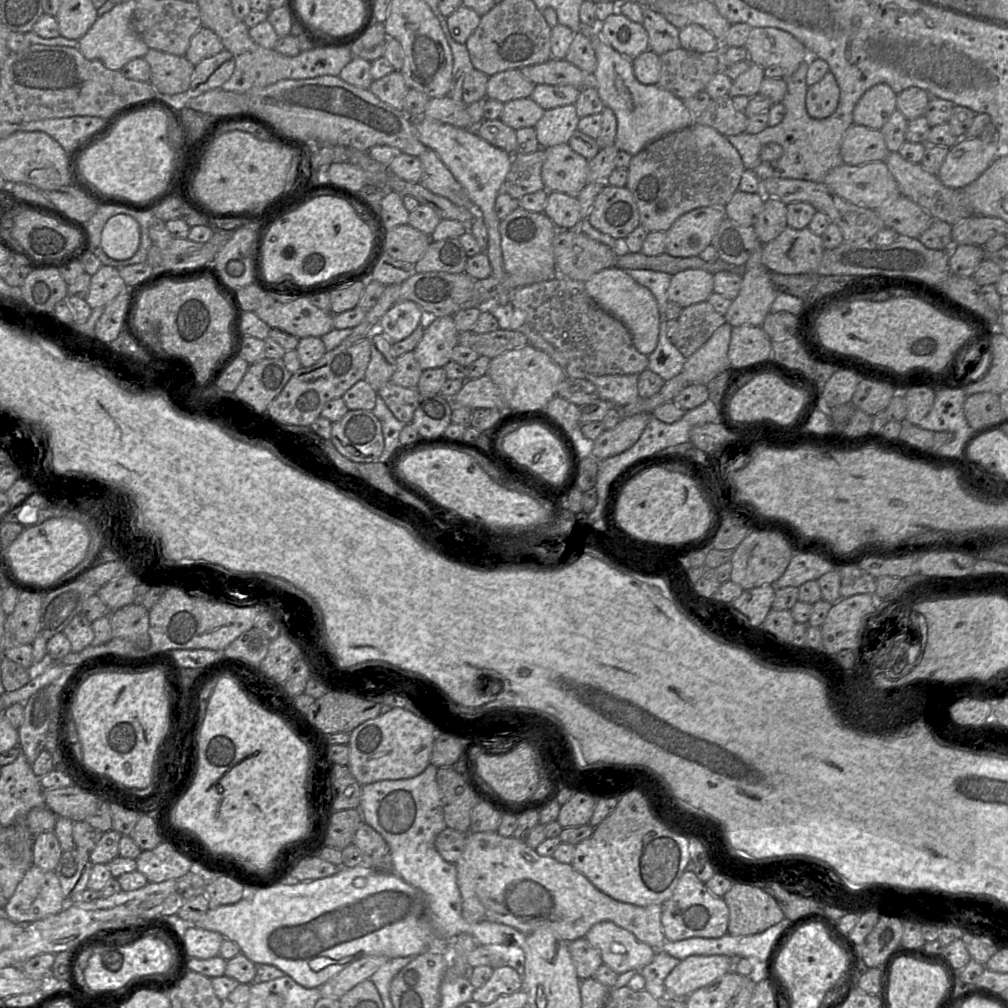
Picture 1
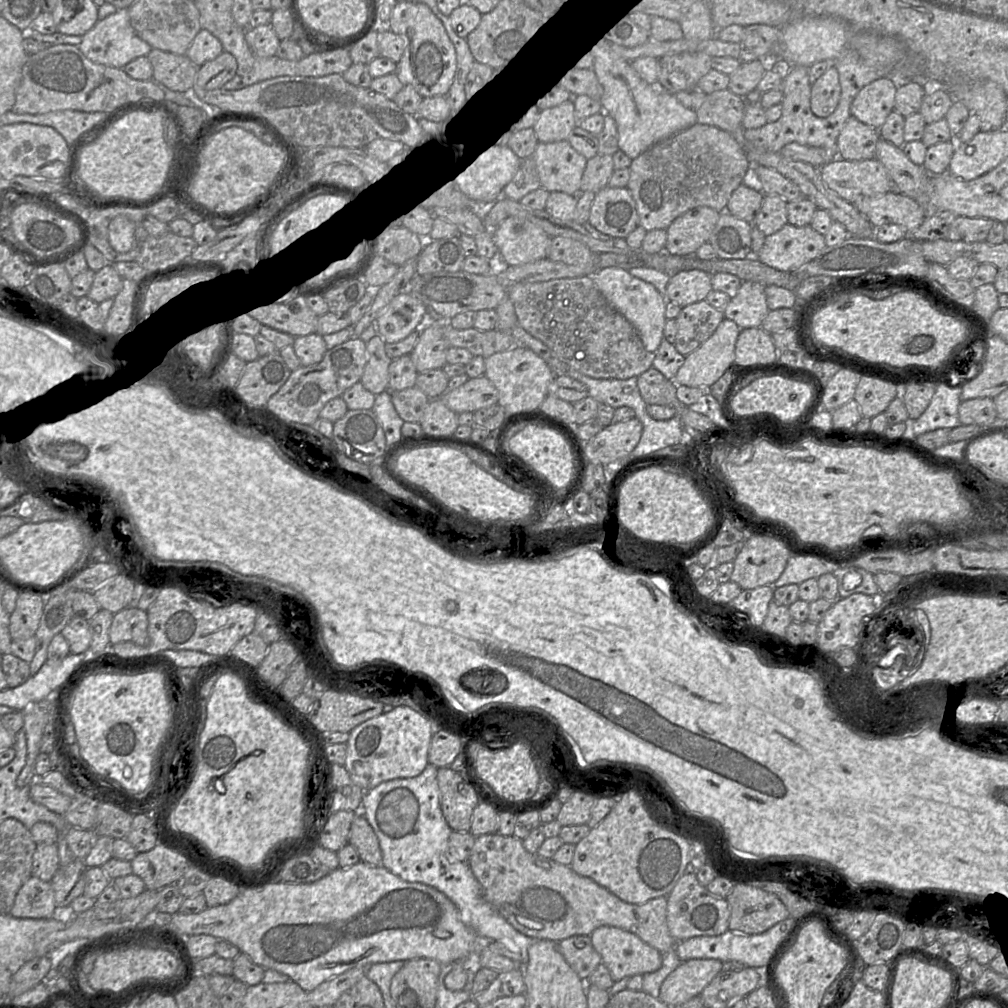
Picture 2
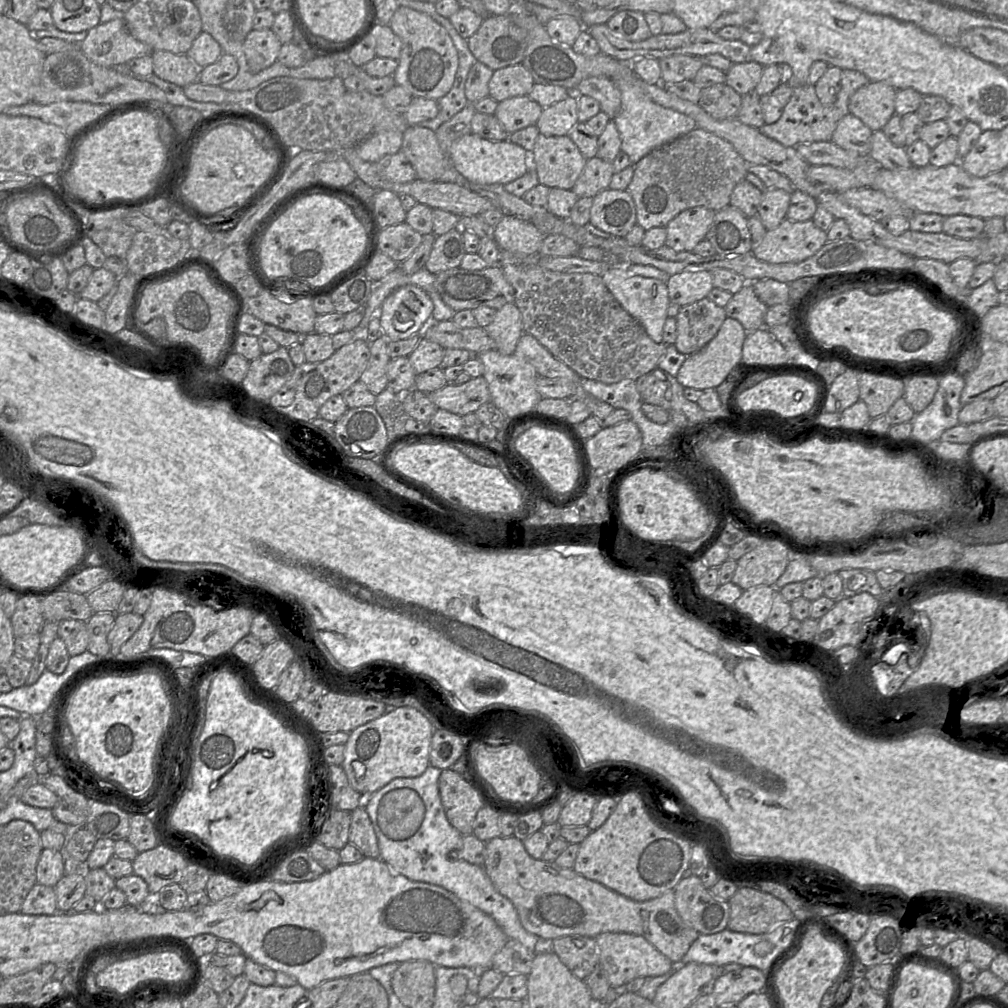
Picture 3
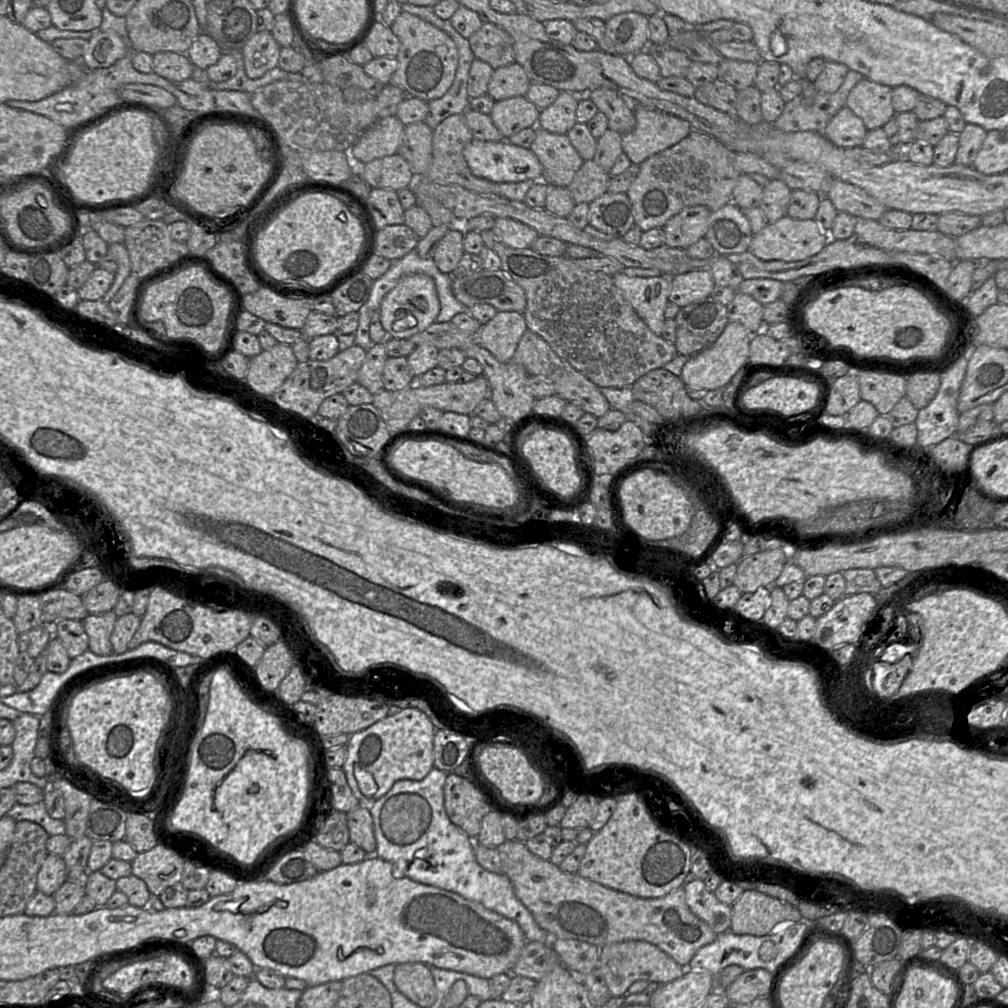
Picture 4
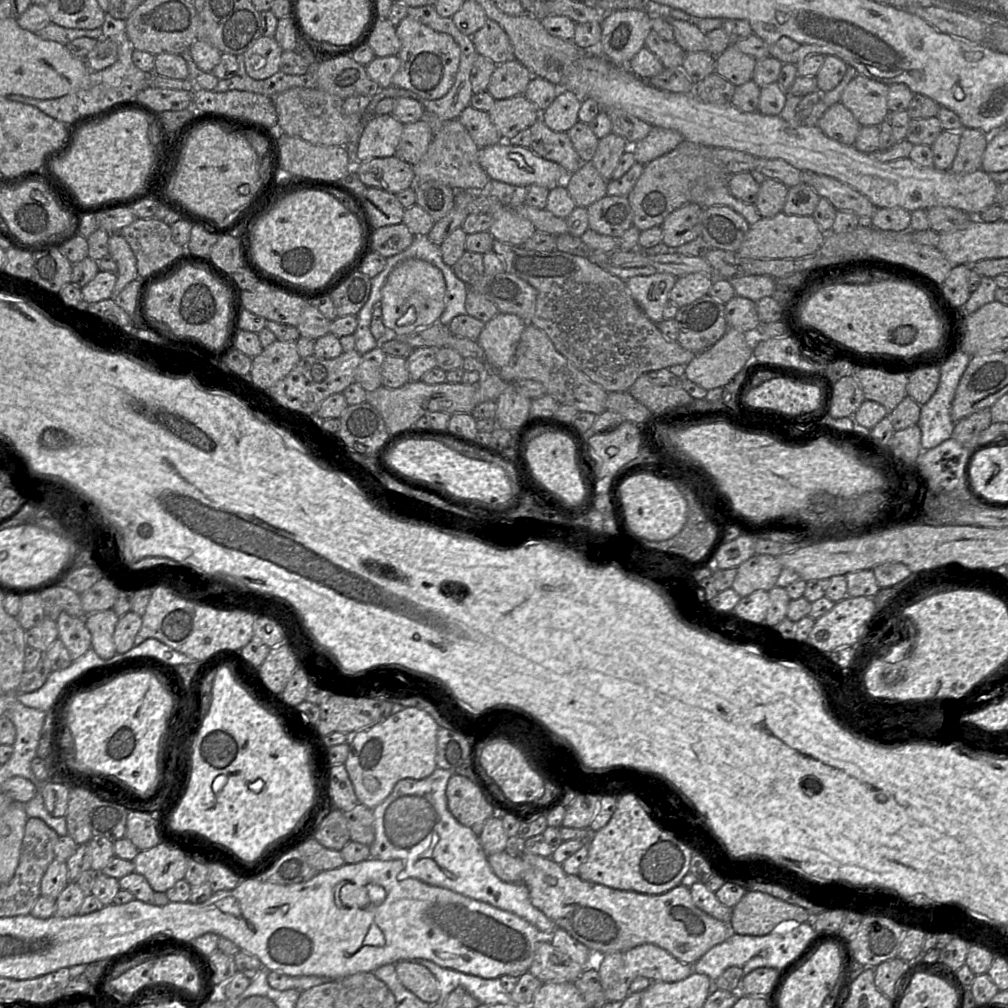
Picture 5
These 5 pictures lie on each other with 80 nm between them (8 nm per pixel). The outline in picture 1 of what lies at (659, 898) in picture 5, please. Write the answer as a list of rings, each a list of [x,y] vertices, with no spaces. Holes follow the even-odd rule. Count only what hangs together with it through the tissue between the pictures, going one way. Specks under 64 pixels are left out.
[[[497,831],[468,832],[466,847],[454,864],[462,899],[462,915],[469,923],[500,923],[524,934],[530,934],[537,929],[550,929],[564,941],[571,942],[585,937],[596,923],[611,921],[630,931],[638,940],[656,951],[662,951],[661,946],[666,941],[661,923],[662,905],[637,906],[615,900],[595,887],[571,864],[560,863],[551,856],[540,856],[525,841],[513,836],[503,837]]]

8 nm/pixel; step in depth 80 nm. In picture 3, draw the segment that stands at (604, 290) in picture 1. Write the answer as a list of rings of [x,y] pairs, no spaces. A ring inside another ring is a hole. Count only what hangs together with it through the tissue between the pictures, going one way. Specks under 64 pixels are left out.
[[[611,265],[602,275],[602,280],[621,306],[644,327],[656,343],[663,342],[663,330],[670,303],[667,283],[655,279],[632,275],[627,265]]]

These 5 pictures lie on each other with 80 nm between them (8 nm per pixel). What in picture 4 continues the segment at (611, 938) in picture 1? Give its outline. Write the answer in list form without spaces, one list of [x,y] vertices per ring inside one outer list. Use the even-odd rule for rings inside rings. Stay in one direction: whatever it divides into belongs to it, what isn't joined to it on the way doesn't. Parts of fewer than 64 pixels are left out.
[[[628,940],[605,944],[599,948],[598,968],[605,979],[610,995],[625,996],[632,983],[638,980],[666,984],[680,978],[687,967],[679,965],[656,945],[644,940]]]

